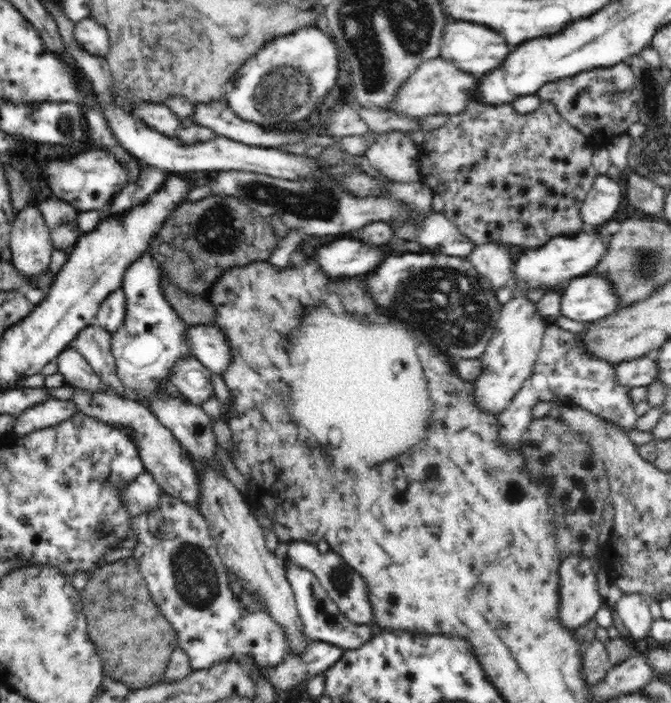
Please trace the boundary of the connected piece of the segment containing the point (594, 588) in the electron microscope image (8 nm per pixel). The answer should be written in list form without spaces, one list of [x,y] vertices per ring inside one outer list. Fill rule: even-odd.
[[[577,553],[566,556],[561,562],[559,568],[559,617],[561,623],[569,630],[575,631],[576,628],[588,624],[600,607],[605,605],[598,593],[598,581],[596,580],[596,574],[602,568],[604,557],[601,556],[600,560],[596,561],[596,557],[585,558],[585,556],[581,556],[581,553]]]

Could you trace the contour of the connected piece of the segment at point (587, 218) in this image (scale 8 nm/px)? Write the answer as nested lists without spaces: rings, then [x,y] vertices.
[[[606,174],[597,175],[580,206],[581,220],[597,229],[612,221],[618,208],[626,208],[622,206],[625,204],[624,200],[623,183],[616,182]]]

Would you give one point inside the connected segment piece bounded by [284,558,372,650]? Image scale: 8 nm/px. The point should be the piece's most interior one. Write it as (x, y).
(323, 621)

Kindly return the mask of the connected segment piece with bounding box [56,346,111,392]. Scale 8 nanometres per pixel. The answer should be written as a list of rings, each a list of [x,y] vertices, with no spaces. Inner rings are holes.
[[[68,346],[57,358],[58,370],[65,376],[68,384],[82,390],[110,391],[110,387],[97,376],[89,363],[76,350]]]

